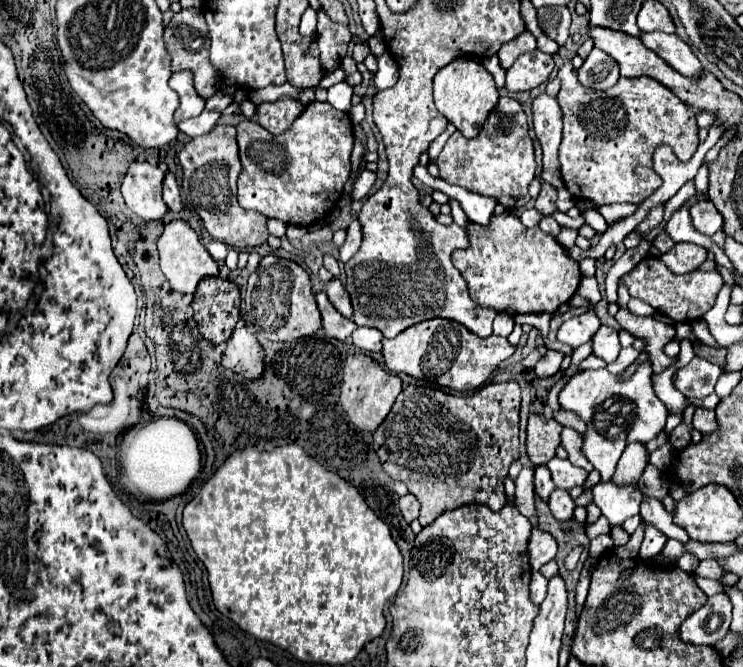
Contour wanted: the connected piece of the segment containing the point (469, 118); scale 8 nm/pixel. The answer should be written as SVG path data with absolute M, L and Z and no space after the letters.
M470 58L452 60L452 64L446 64L434 76L434 104L436 104L436 108L466 138L474 138L480 132L484 120L488 118L488 114L496 106L496 102L498 102L498 90L496 90L494 78L480 62L474 62Z

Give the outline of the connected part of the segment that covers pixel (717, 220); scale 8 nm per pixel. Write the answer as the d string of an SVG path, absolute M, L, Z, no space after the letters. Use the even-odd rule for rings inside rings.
M700 200L690 208L690 216L692 216L692 224L698 232L712 236L714 232L718 232L722 228L722 216L720 212L714 208L714 204L710 200Z

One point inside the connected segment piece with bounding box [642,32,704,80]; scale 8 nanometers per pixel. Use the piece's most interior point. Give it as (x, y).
(669, 47)

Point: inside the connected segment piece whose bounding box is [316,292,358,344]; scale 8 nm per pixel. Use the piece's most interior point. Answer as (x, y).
(334, 324)

